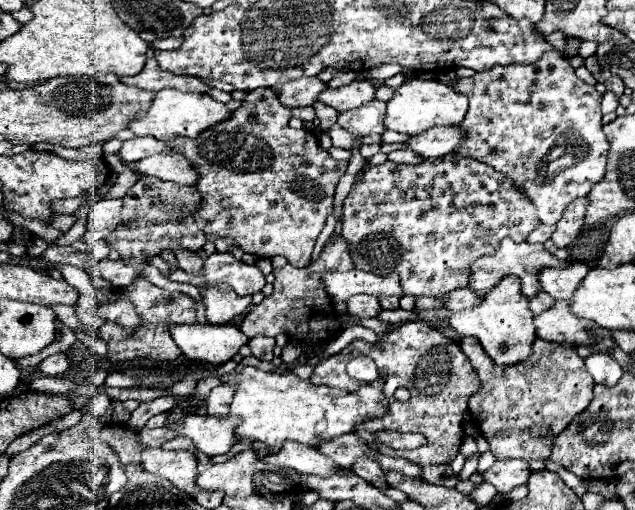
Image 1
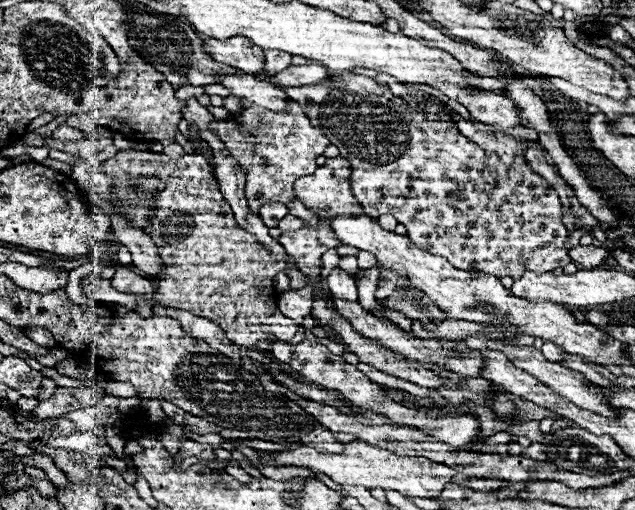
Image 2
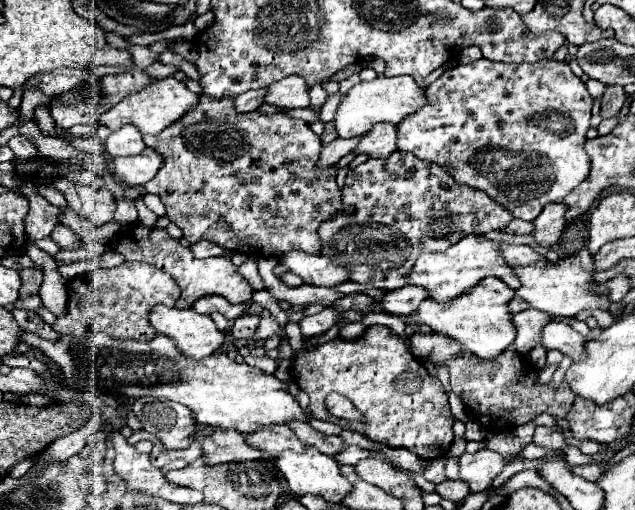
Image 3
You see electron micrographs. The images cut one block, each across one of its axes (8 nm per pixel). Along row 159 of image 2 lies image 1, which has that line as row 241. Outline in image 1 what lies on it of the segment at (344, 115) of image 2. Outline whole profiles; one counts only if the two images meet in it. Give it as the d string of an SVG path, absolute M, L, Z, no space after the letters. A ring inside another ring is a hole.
M458 154L424 158L420 164L396 164L386 160L384 164L372 166L354 182L342 204L342 238L348 242L354 266L380 276L398 272L402 292L412 296L440 298L444 292L464 288L464 268L468 268L476 256L492 252L506 236L514 242L524 242L536 226L536 208L514 188L512 180L488 164Z

